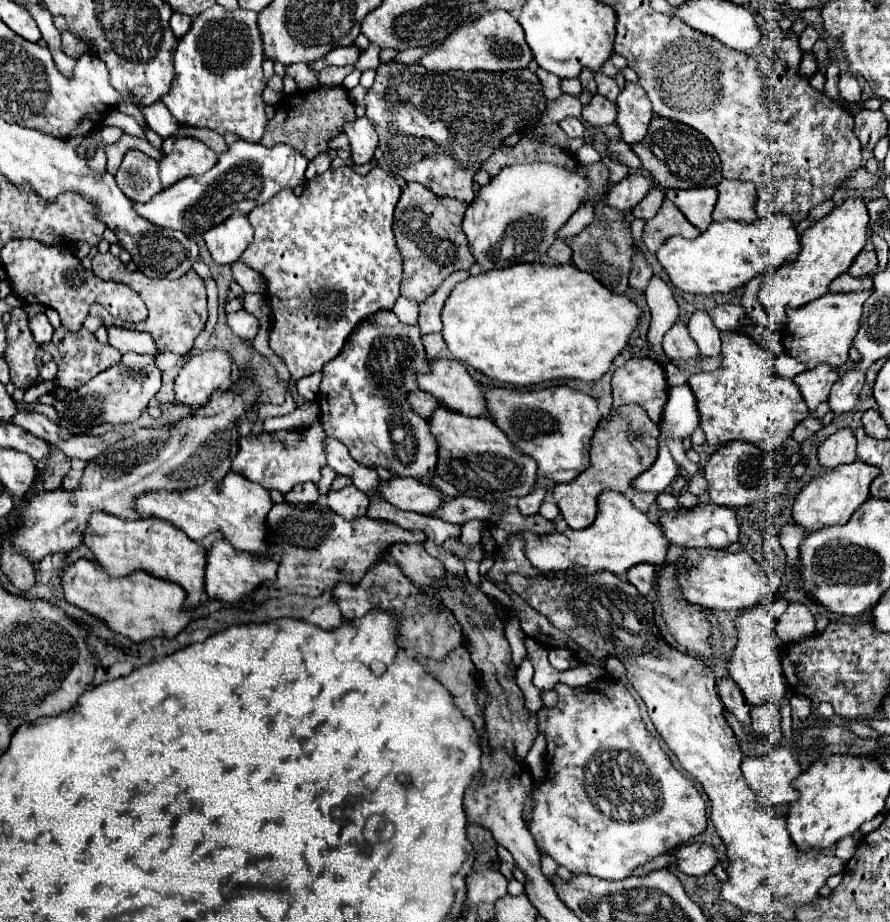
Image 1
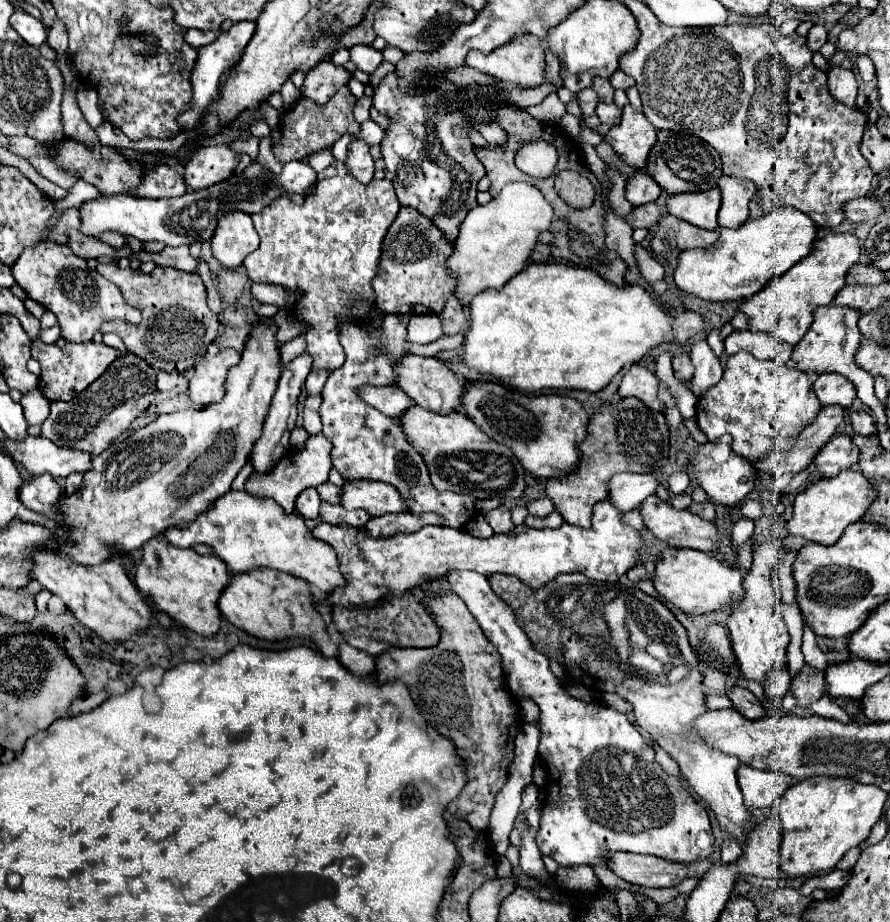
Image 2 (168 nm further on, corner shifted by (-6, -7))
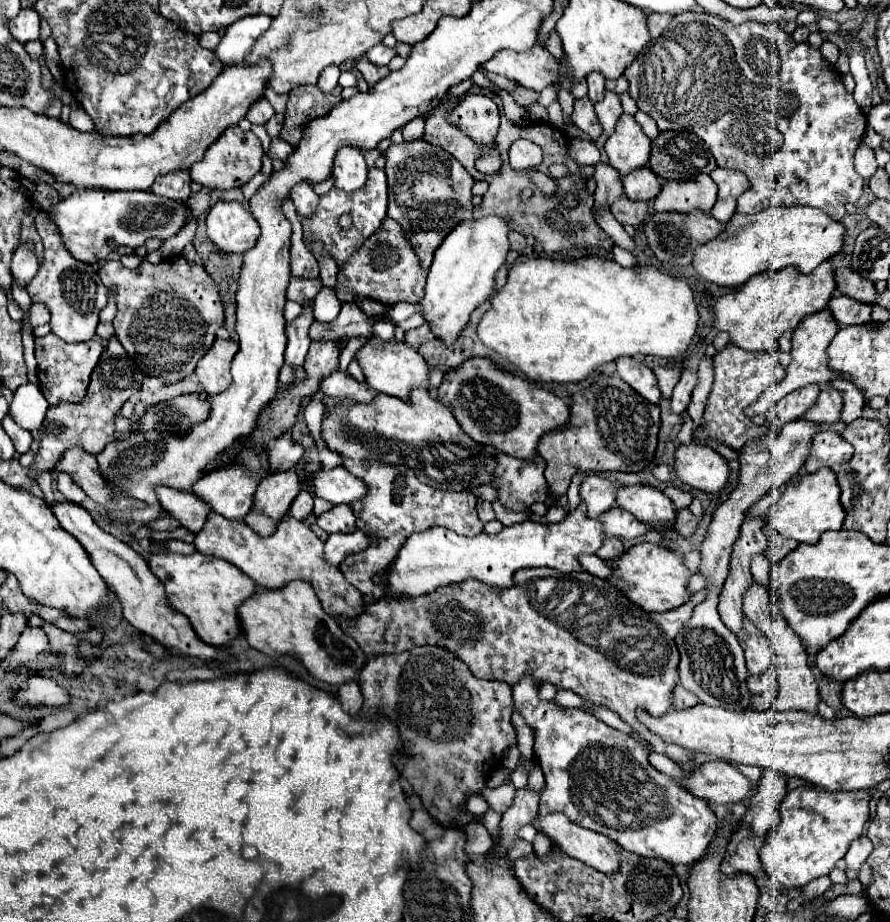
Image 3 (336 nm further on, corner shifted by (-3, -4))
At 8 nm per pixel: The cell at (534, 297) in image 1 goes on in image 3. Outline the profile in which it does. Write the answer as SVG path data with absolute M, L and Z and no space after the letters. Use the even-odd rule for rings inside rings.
M586 255L580 259L536 257L510 267L506 285L478 323L478 335L496 353L514 363L528 379L546 383L576 383L622 355L682 355L698 325L694 293L686 279L660 273L652 265L620 267L612 259Z

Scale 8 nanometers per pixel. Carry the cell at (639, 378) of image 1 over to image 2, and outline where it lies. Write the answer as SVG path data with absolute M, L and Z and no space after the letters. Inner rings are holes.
M633 364L629 372L623 376L623 382L619 386L619 396L621 398L635 396L641 402L645 402L649 408L661 412L661 402L657 398L657 386L659 386L659 380L653 372L649 372L647 368L639 364Z

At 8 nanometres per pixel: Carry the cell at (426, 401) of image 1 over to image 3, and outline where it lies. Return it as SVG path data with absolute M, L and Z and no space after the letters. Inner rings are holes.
M334 371L328 377L324 377L320 381L318 387L324 395L330 397L348 397L352 401L366 401L370 403L378 393L374 389L370 389L366 383L358 383L354 381L346 371Z

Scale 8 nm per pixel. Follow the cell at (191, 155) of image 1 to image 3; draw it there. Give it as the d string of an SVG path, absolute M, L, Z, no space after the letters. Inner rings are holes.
M238 125L228 127L204 153L204 159L190 167L190 175L196 183L210 189L234 189L248 183L262 167L262 145L252 131L242 131Z

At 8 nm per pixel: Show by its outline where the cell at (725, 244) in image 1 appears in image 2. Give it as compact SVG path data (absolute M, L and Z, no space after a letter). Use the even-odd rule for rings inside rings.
M781 206L761 218L755 218L755 220L749 218L749 222L741 224L739 228L721 228L717 242L711 244L709 248L685 250L679 256L679 264L675 268L675 284L687 294L693 294L697 298L711 300L711 302L731 302L731 300L749 298L757 294L759 290L763 290L773 278L785 274L799 260L803 260L811 252L815 236L817 236L817 224L809 216L805 216L803 212L795 208Z

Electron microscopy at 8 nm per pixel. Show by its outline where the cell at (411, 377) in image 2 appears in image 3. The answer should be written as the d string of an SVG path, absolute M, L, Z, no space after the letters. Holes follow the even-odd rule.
M370 337L358 351L356 351L356 361L364 373L364 381L370 383L370 389L386 395L394 395L398 399L408 399L410 391L414 387L428 387L428 365L426 361L418 355L416 349L412 349L406 343L398 341L384 341L380 337Z

